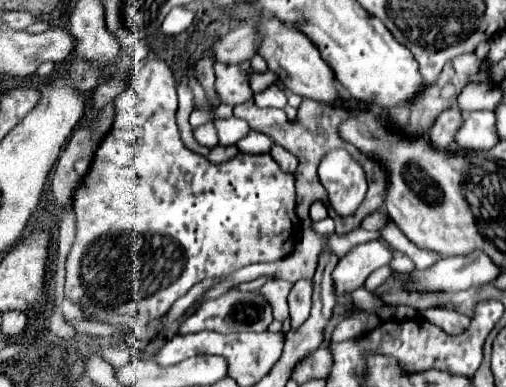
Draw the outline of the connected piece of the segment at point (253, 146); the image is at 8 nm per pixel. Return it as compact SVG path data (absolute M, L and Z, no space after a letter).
M251 130L249 136L245 136L245 140L239 140L239 142L237 142L237 146L239 146L241 152L259 154L259 152L269 152L269 150L275 146L275 142L273 142L271 136Z

